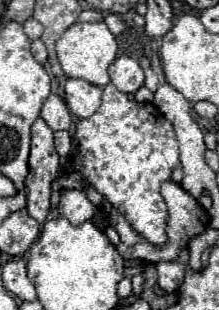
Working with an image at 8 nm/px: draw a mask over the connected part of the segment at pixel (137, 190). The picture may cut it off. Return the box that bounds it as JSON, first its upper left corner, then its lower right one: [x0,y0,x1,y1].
[60,84,178,244]

